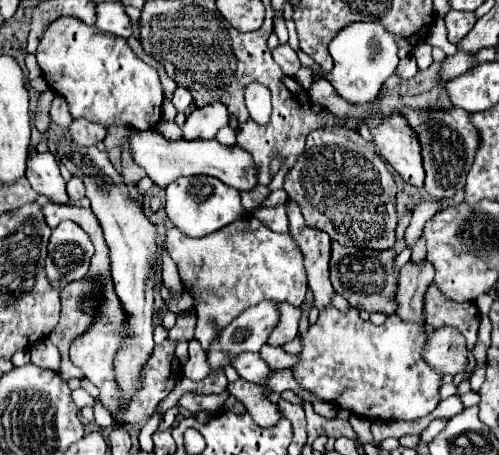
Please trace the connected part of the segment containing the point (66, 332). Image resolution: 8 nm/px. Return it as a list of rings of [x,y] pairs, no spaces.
[[[87,279],[73,281],[61,291],[61,319],[49,339],[61,351],[59,375],[67,381],[71,377],[83,377],[83,373],[69,359],[69,345],[75,337],[83,335],[91,323],[91,315],[97,311],[97,287]]]

